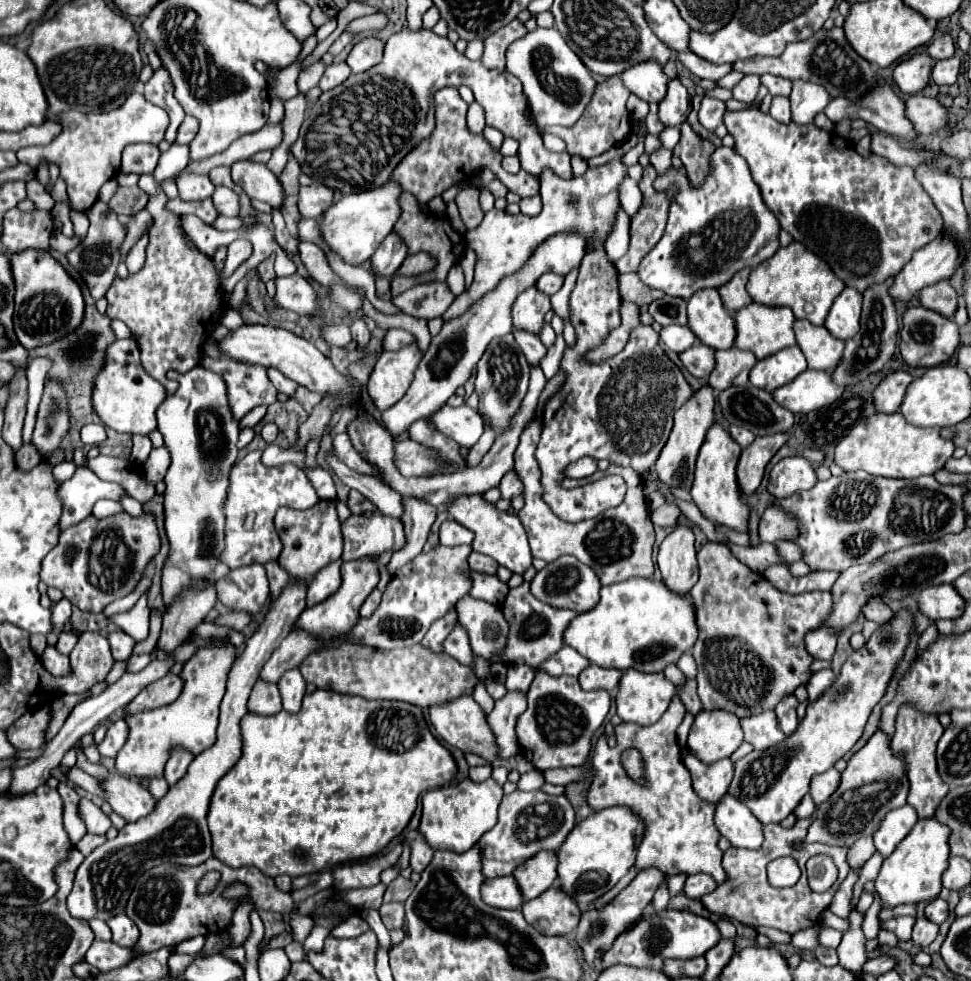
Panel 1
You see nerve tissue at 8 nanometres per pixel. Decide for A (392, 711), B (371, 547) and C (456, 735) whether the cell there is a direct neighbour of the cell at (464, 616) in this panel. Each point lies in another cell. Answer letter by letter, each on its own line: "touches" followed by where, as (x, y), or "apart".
A: apart
B: apart
C: apart

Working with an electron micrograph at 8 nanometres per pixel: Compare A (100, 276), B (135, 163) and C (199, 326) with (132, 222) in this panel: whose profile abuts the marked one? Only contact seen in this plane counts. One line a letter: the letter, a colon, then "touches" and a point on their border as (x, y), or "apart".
A: touches (123, 239)
B: apart
C: touches (151, 218)

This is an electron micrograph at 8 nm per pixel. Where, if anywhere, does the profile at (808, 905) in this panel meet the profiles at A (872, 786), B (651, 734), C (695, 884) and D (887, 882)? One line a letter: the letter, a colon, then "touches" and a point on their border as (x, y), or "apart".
A: touches (819, 842)
B: touches (722, 870)
C: touches (709, 892)
D: apart

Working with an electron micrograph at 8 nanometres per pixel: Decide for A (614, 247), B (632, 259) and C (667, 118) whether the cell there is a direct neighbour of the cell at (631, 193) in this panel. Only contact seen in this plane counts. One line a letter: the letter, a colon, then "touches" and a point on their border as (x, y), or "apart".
A: touches (625, 212)
B: touches (641, 200)
C: apart

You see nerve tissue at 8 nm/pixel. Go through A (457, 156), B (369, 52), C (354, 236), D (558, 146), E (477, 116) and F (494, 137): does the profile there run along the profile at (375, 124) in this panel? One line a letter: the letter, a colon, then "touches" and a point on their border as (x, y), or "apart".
A: touches (430, 131)
B: touches (374, 65)
C: touches (367, 188)
D: touches (549, 150)
E: touches (483, 111)
F: touches (496, 128)

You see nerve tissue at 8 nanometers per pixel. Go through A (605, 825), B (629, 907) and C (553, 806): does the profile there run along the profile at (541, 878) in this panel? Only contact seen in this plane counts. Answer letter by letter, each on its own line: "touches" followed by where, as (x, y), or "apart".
A: touches (557, 867)
B: apart
C: touches (532, 857)

